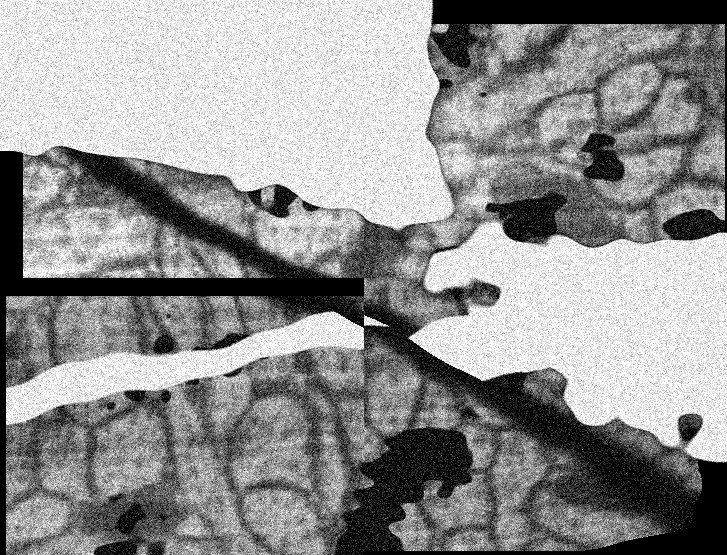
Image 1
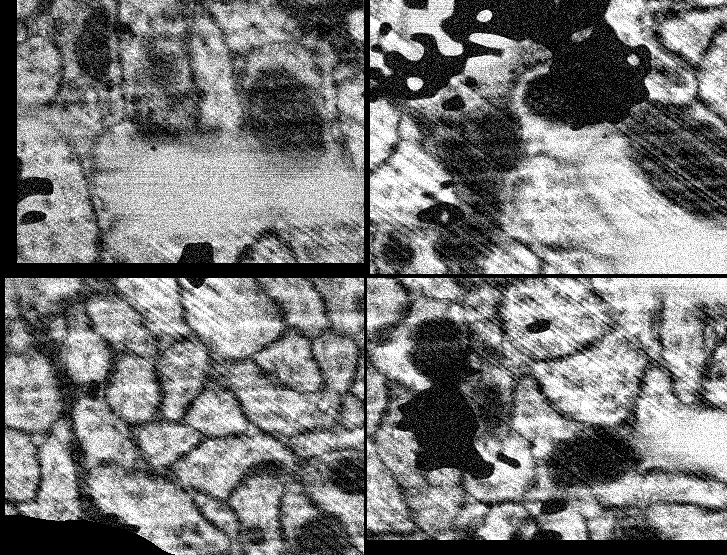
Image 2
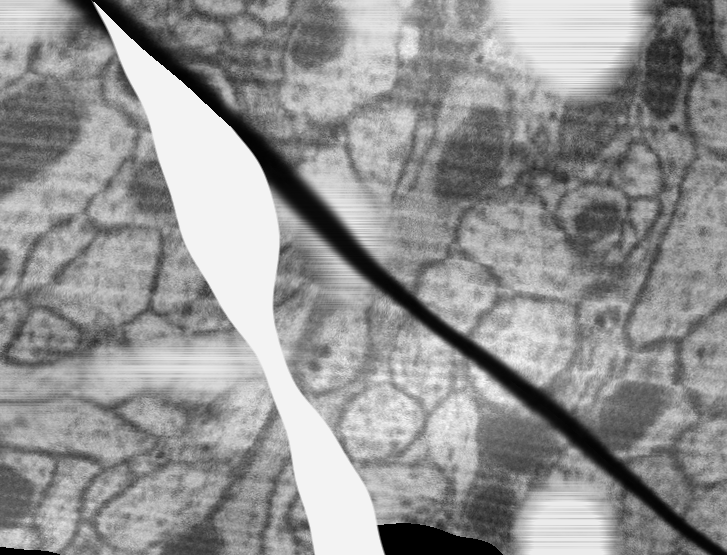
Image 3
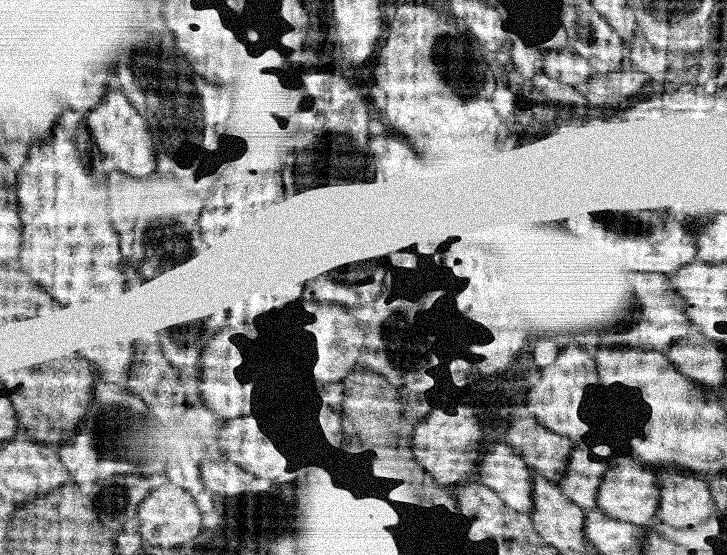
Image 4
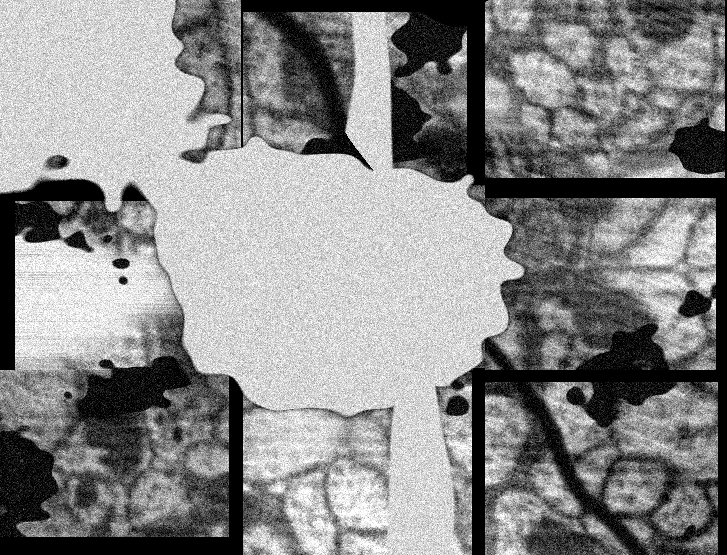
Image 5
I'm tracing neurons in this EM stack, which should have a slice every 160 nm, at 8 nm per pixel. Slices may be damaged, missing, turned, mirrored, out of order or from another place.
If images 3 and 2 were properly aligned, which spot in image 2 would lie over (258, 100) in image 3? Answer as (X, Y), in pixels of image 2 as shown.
(496, 99)

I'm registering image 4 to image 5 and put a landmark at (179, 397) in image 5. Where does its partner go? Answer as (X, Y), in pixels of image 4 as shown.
(211, 413)

